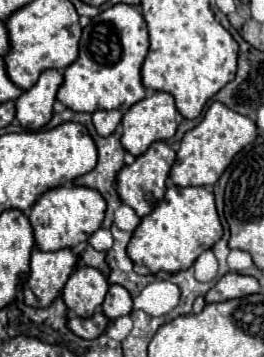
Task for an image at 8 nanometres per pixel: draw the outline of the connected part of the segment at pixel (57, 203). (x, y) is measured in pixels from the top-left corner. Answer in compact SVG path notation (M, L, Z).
M54 187L40 195L40 199L30 209L30 225L34 231L36 247L42 251L58 251L64 247L74 247L100 229L106 211L106 201L98 191L90 191L88 187Z

